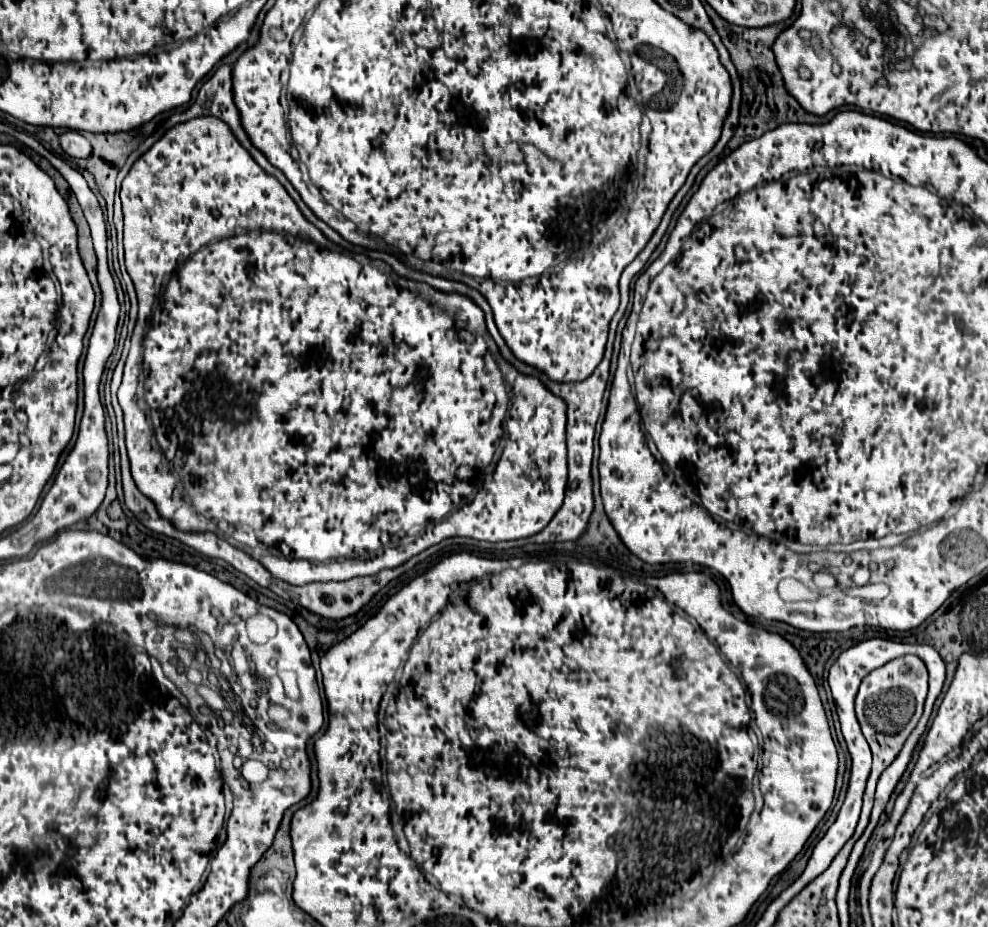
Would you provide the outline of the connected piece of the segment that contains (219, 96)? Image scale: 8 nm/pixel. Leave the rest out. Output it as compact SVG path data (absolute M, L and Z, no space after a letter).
M221 65L213 73L213 77L203 83L203 87L199 89L197 101L185 111L185 115L187 115L187 119L201 117L201 115L213 115L229 125L229 129L233 131L233 135L245 149L251 147L251 141L247 139L247 135L243 135L241 123L239 123L239 111L233 103L231 67L229 65Z

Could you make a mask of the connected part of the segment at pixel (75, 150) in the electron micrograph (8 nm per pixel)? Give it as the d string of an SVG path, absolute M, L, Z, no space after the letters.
M67 131L59 137L61 141L61 147L63 151L69 155L69 157L81 157L81 159L87 159L91 155L91 143L77 131Z

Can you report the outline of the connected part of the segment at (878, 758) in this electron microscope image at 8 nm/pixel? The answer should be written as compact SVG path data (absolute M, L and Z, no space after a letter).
M915 655L897 657L889 663L885 663L883 667L871 671L861 681L861 687L859 687L859 693L855 699L855 711L857 711L857 719L863 729L863 735L873 751L873 769L871 769L869 781L867 781L859 827L867 827L871 807L873 807L877 779L879 779L881 771L895 759L895 755L899 753L899 747L903 745L907 735L915 729L915 725L923 713L925 695L927 695L927 667Z

